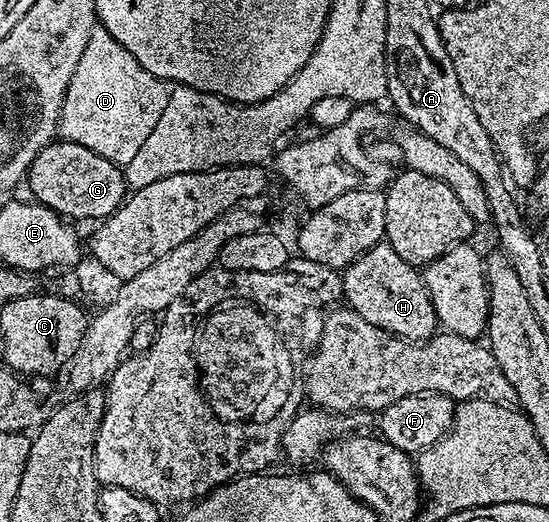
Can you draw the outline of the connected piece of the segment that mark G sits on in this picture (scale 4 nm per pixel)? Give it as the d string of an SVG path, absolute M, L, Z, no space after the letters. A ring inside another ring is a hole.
M61 138L41 148L30 163L28 184L37 203L51 208L67 221L94 220L101 222L115 212L128 195L123 169L108 158L100 158L88 146L74 144Z

